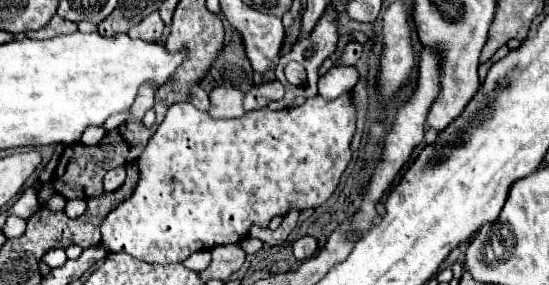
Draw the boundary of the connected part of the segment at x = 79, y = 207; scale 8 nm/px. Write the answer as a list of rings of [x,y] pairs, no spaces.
[[[69,199],[63,211],[65,211],[69,217],[77,219],[79,215],[85,213],[85,209],[87,209],[87,201],[85,201],[85,199]]]

